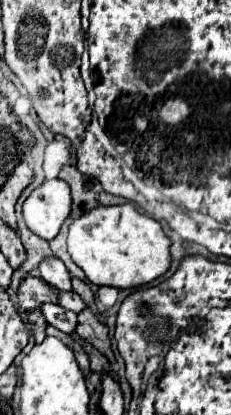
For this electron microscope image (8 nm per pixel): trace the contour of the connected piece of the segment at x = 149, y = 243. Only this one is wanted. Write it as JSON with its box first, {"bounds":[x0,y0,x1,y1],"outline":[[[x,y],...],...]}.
{"bounds":[68,204,172,290],"outline":[[[132,204],[98,206],[82,214],[70,226],[68,254],[92,284],[122,290],[138,288],[160,278],[168,272],[172,262],[170,238],[164,234],[162,226]]]}

